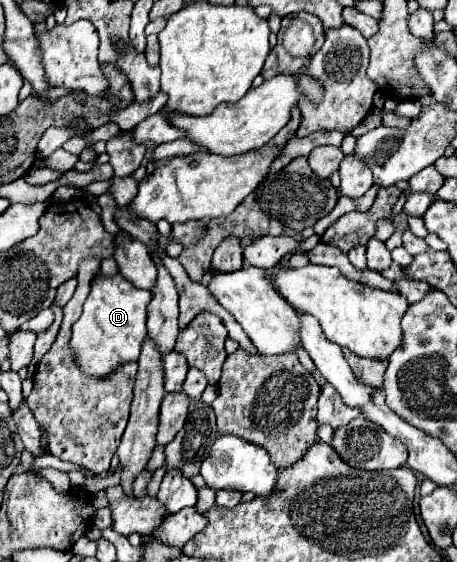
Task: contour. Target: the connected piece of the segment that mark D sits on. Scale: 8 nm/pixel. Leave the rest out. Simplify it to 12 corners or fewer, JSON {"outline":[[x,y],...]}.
{"outline":[[94,277],[70,341],[84,373],[138,359],[152,293]]}

